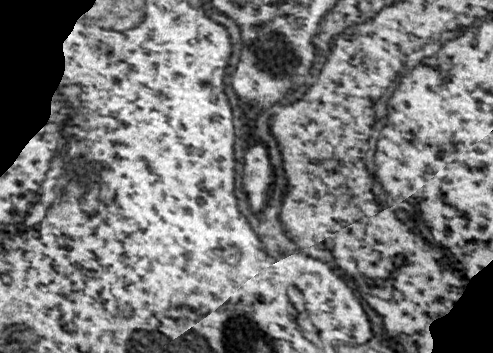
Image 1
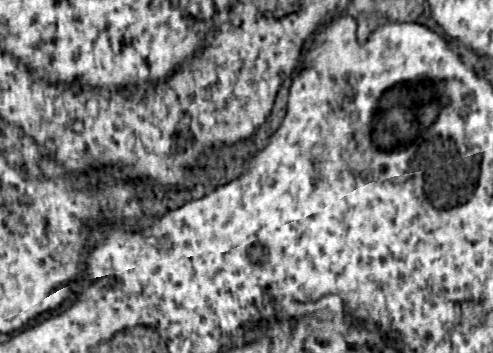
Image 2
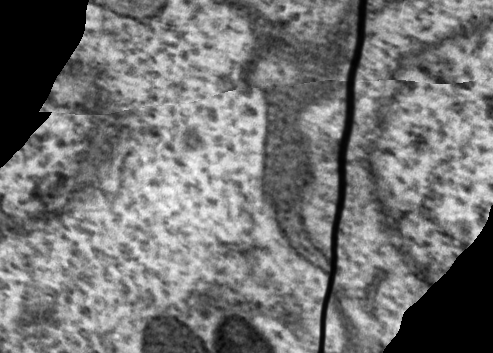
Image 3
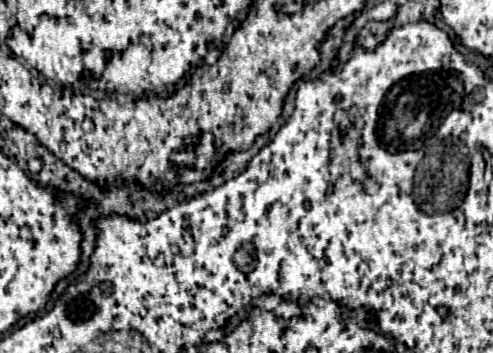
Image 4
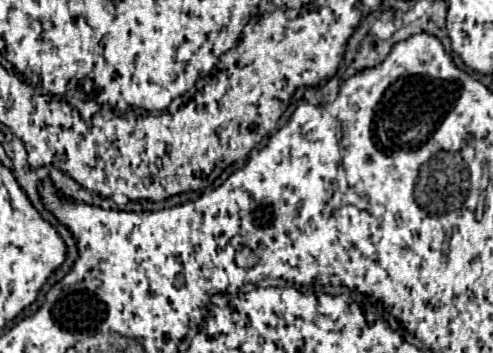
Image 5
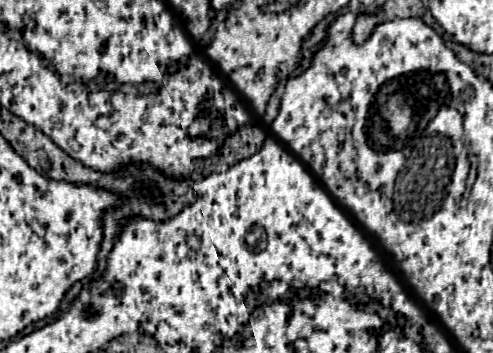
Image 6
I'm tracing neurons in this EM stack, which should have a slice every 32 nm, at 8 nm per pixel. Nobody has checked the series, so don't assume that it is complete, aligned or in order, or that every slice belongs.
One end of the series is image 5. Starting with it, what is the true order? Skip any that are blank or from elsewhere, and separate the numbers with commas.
5, 4, 6, 2, 3, 1

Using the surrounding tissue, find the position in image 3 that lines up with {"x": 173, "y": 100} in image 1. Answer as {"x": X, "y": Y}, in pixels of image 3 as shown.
{"x": 188, "y": 92}

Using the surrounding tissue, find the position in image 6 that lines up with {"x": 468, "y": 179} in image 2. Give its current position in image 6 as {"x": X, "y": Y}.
{"x": 438, "y": 189}

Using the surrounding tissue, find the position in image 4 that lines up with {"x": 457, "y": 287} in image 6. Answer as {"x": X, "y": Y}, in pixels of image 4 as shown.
{"x": 478, "y": 280}

